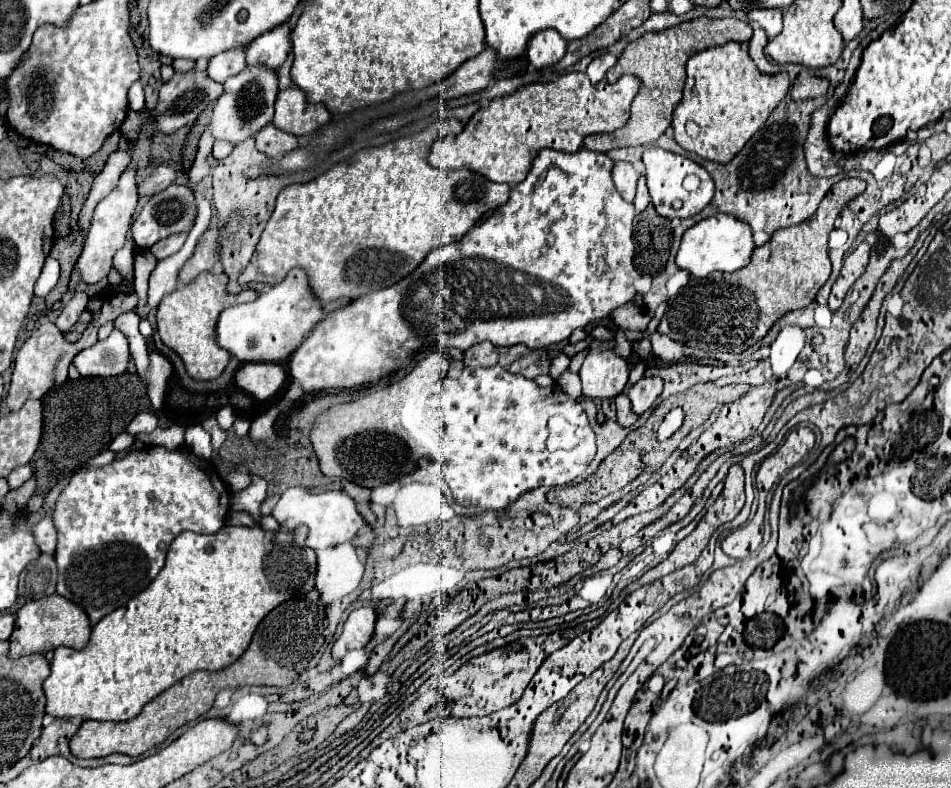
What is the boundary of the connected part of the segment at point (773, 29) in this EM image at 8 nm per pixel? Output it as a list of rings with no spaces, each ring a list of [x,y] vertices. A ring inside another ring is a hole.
[[[757,10],[757,12],[749,12],[747,18],[751,22],[757,22],[769,38],[777,36],[781,32],[781,16],[783,12],[777,12],[777,10]]]

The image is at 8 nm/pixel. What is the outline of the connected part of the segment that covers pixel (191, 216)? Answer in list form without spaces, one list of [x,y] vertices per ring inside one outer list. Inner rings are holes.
[[[173,184],[167,190],[151,196],[147,200],[147,204],[141,208],[141,212],[131,228],[131,234],[133,234],[133,240],[139,248],[149,248],[163,238],[169,238],[169,236],[181,234],[181,232],[189,232],[195,222],[195,216],[197,216],[197,206],[195,206],[193,190],[187,186]]]

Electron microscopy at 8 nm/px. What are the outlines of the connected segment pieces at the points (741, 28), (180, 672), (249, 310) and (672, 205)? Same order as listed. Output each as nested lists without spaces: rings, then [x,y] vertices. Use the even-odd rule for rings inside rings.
[[[695,18],[691,22],[679,24],[677,28],[667,28],[665,32],[647,32],[637,40],[629,42],[617,64],[607,72],[607,82],[617,82],[623,74],[633,74],[641,78],[641,88],[631,104],[631,116],[627,124],[611,134],[591,134],[585,138],[583,146],[595,152],[609,152],[625,146],[651,146],[659,140],[661,134],[671,126],[671,116],[675,106],[683,98],[685,84],[685,64],[687,60],[711,46],[727,44],[727,42],[749,42],[751,26],[737,18]]]
[[[223,526],[217,534],[205,536],[205,534],[195,534],[195,532],[181,532],[169,552],[167,552],[167,562],[163,566],[163,570],[159,572],[159,576],[135,598],[131,598],[125,606],[113,610],[111,614],[107,614],[103,620],[99,620],[93,630],[91,630],[91,640],[83,650],[73,650],[67,646],[61,646],[55,650],[55,658],[51,664],[51,676],[45,680],[43,688],[45,688],[45,696],[47,696],[47,714],[55,716],[55,718],[75,718],[79,716],[81,720],[111,720],[111,722],[123,722],[123,720],[131,720],[133,716],[137,716],[143,706],[147,702],[151,702],[155,696],[159,696],[163,690],[171,688],[175,682],[179,682],[181,678],[197,672],[197,670],[223,670],[227,666],[231,666],[249,646],[255,628],[259,626],[259,622],[279,604],[287,602],[291,596],[295,597],[299,594],[313,590],[315,584],[315,570],[317,570],[317,558],[315,552],[305,544],[307,538],[307,528],[295,528],[285,532],[269,532],[263,530],[261,526]]]
[[[293,268],[283,282],[261,292],[257,300],[223,310],[217,324],[217,344],[229,350],[239,362],[281,362],[299,348],[321,320],[321,300],[313,294],[305,270]]]
[[[651,146],[643,154],[643,164],[645,164],[647,186],[649,186],[653,206],[663,218],[673,220],[673,218],[689,218],[693,214],[699,214],[711,202],[711,198],[715,194],[715,184],[713,184],[711,176],[705,172],[705,168],[701,168],[699,164],[695,164],[693,160],[689,160],[685,156],[679,156],[679,154],[673,154],[673,152]],[[691,174],[699,176],[699,180],[701,180],[701,184],[695,192],[687,192],[683,188],[683,180]]]

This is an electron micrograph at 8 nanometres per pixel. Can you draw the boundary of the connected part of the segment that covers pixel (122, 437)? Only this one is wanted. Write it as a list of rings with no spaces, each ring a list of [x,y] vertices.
[[[121,432],[121,434],[117,434],[117,436],[113,438],[113,442],[109,444],[109,450],[113,450],[115,454],[117,454],[117,452],[127,452],[127,450],[133,446],[133,440],[135,440],[135,438],[131,438],[127,432]]]

